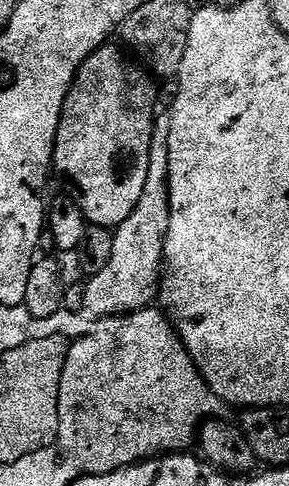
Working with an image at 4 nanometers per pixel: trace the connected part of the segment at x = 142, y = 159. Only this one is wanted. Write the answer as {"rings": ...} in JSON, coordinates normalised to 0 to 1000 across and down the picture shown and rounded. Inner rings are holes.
{"rings":[[[394,88],[353,93],[273,142],[266,173],[218,228],[187,346],[201,354],[208,348],[235,377],[273,395],[266,420],[318,465],[394,473],[426,463],[526,379],[522,313],[536,307],[536,222],[550,216],[550,183],[533,175],[526,152],[481,134],[464,134]]]}

